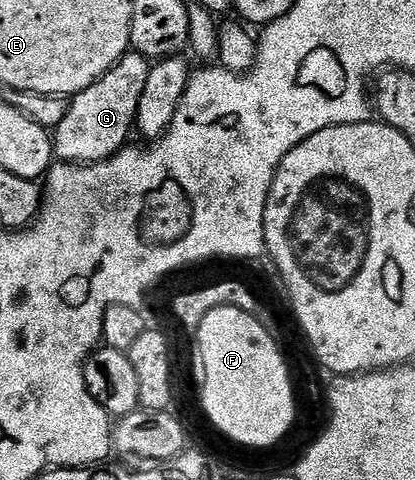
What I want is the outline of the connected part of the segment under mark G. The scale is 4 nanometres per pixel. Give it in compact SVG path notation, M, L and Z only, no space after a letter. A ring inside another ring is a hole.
M128 50L96 83L89 85L89 89L74 96L65 121L53 131L54 158L65 163L90 165L111 159L122 147L128 146L130 139L127 138L133 135L137 117L137 101L141 101L151 64L152 60L144 55Z

